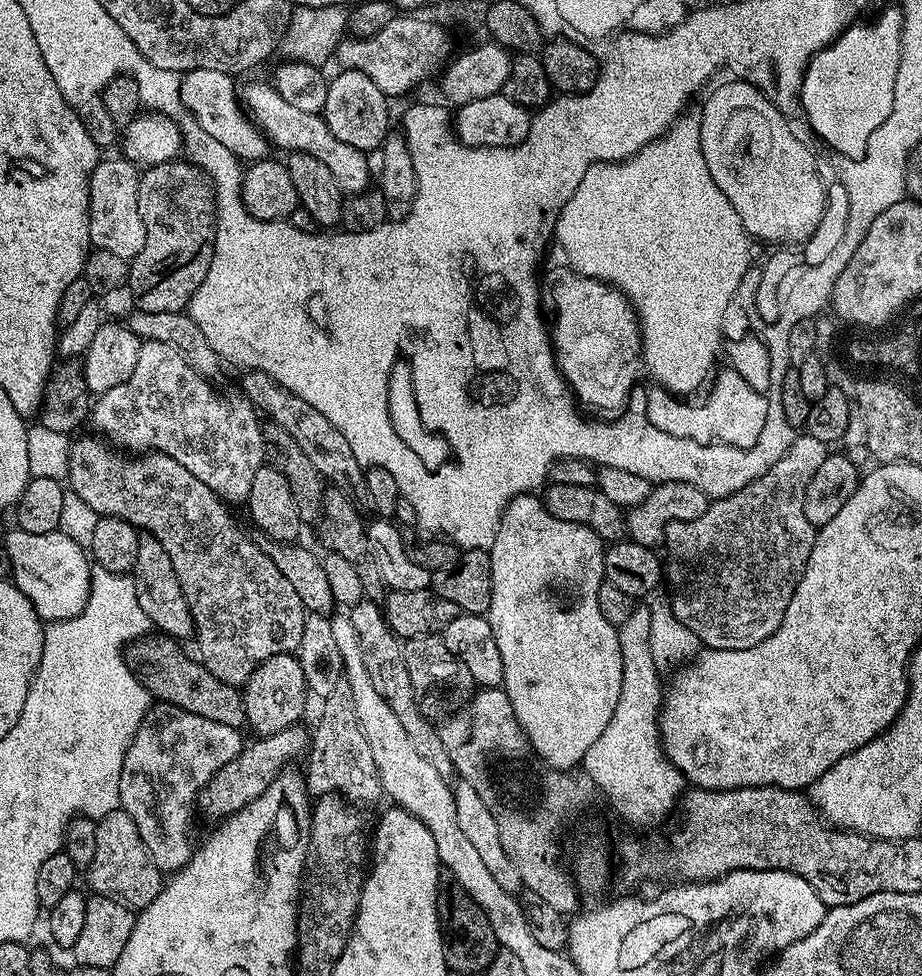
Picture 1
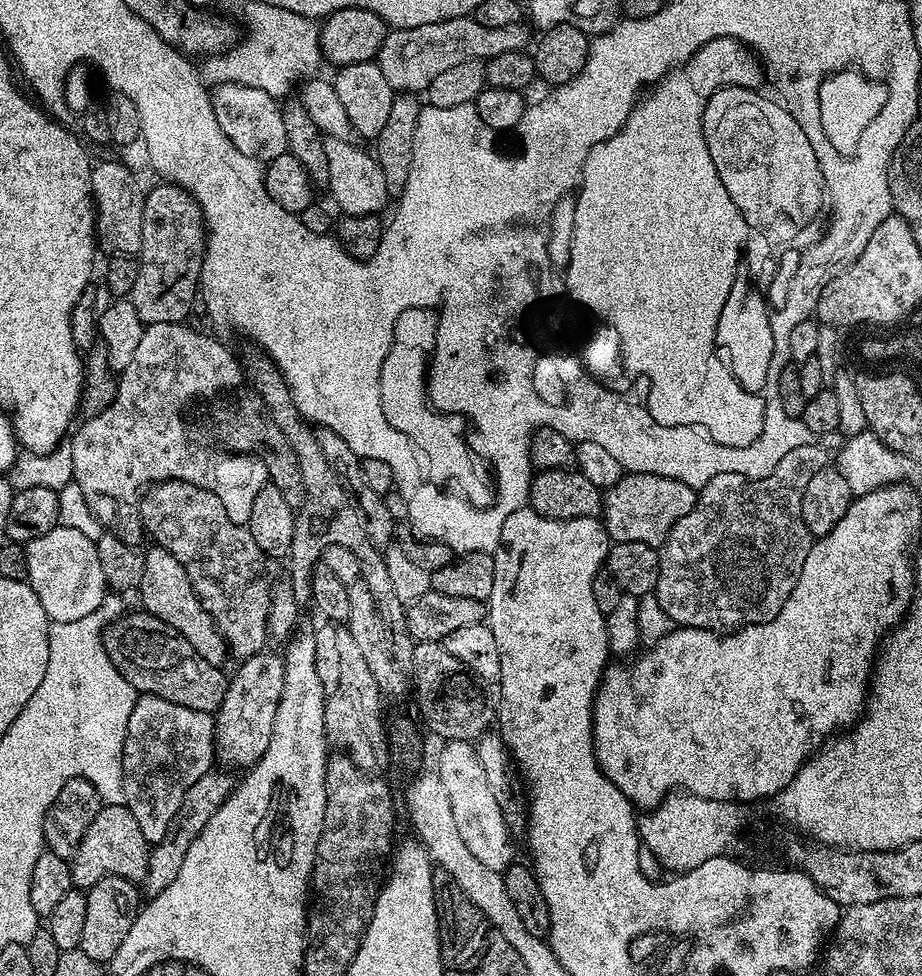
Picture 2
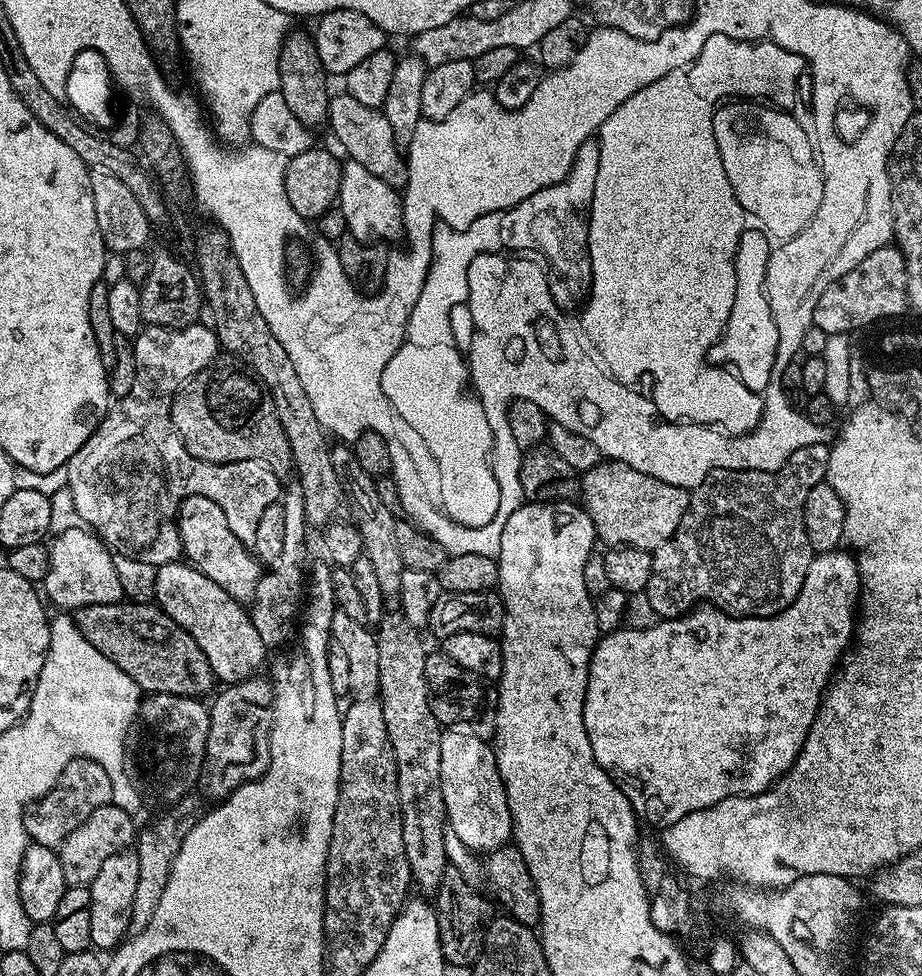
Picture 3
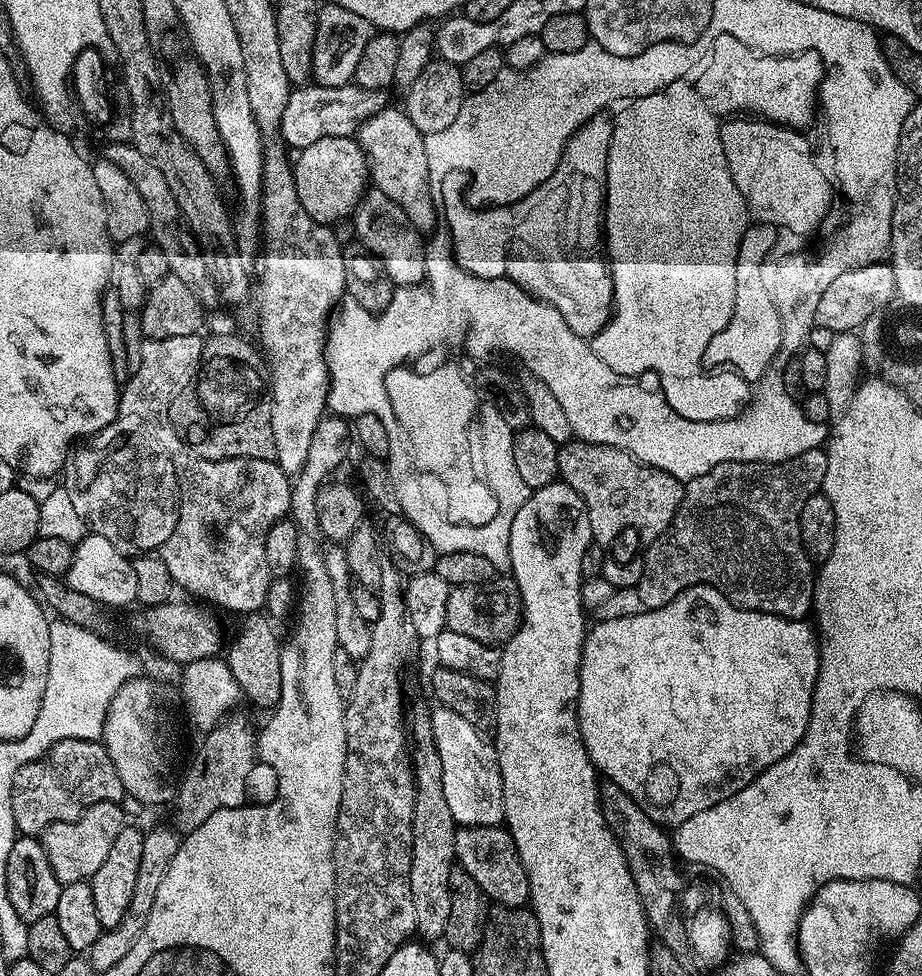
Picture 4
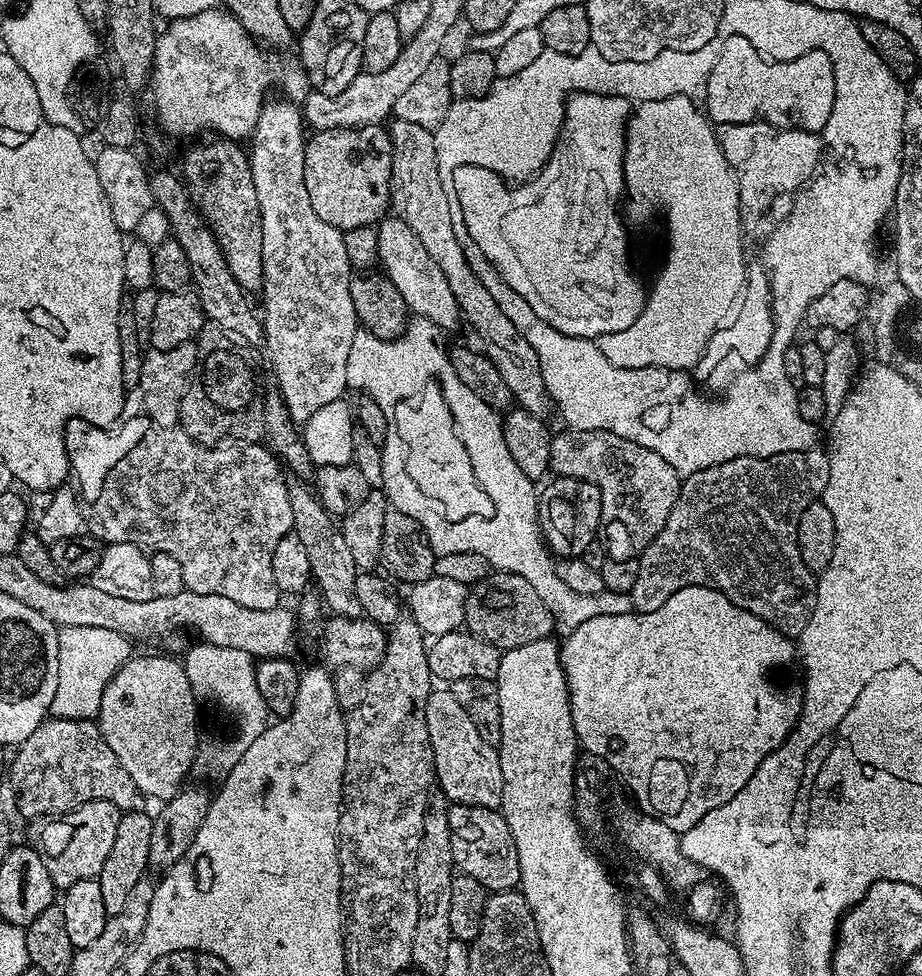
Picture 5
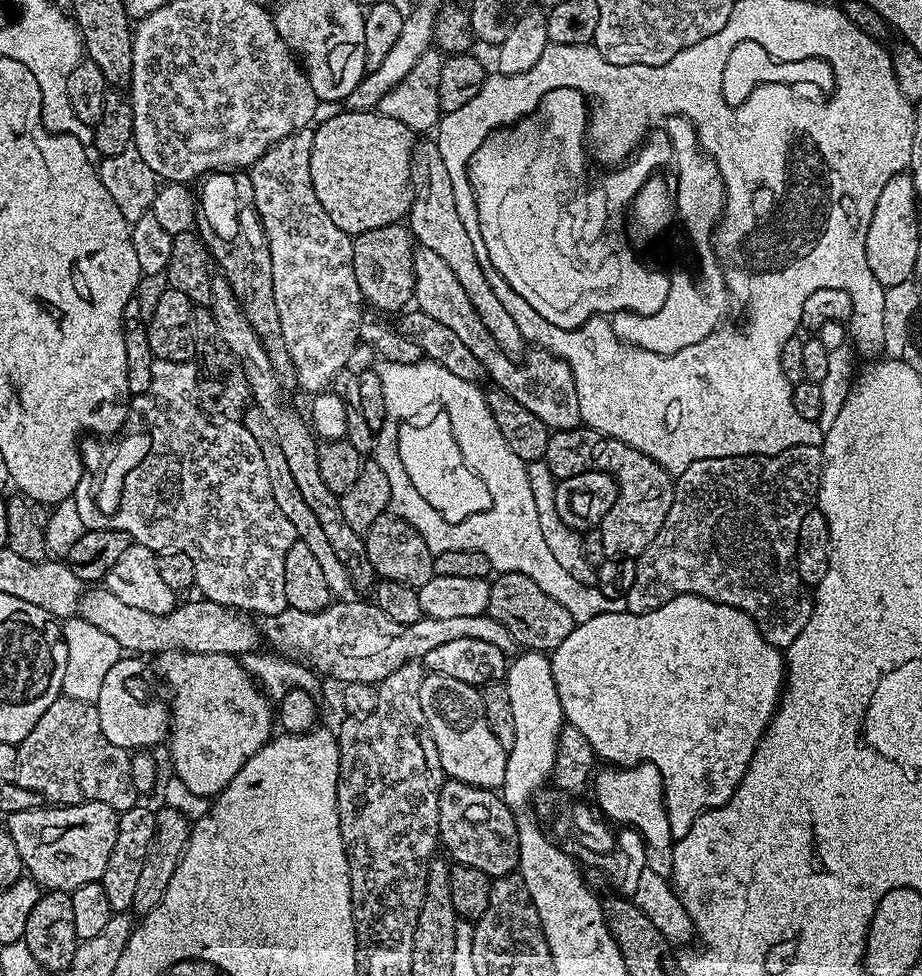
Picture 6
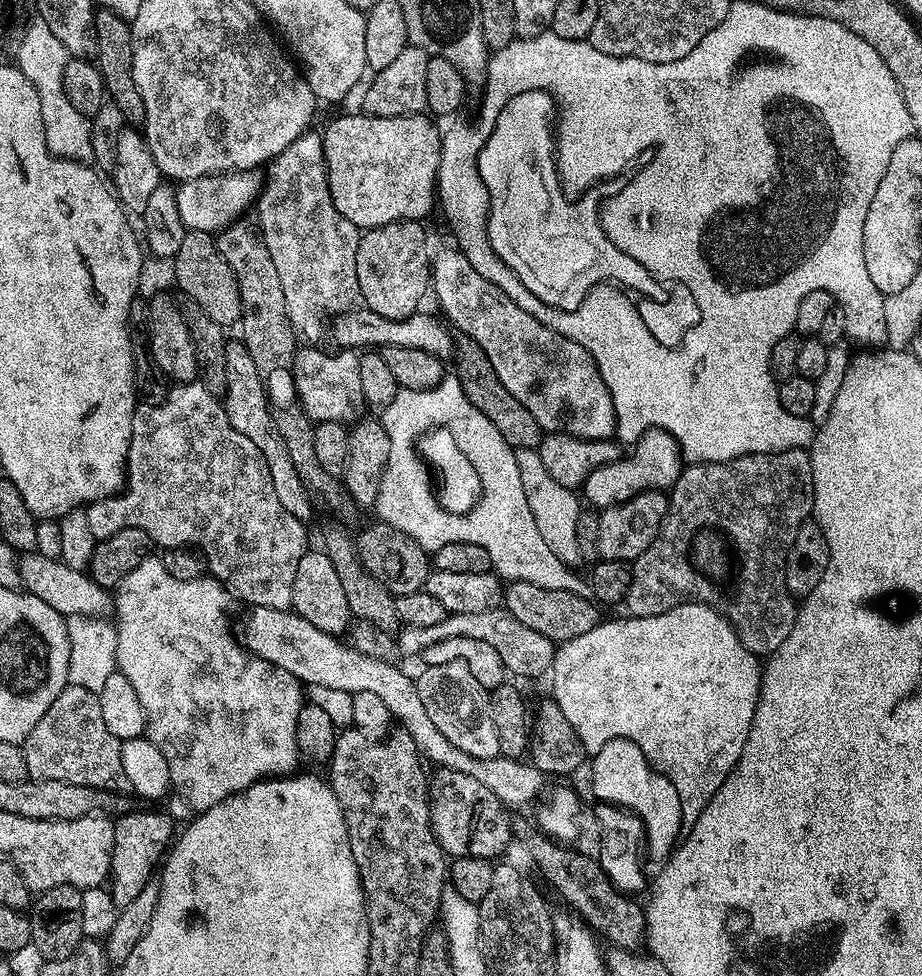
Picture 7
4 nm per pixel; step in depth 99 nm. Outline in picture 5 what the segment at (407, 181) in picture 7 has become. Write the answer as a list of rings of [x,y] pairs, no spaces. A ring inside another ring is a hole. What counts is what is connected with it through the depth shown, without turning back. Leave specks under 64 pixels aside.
[[[378,124],[361,128],[331,128],[316,132],[313,137],[304,145],[304,181],[314,214],[343,233],[385,219],[392,202],[392,138],[389,129]]]

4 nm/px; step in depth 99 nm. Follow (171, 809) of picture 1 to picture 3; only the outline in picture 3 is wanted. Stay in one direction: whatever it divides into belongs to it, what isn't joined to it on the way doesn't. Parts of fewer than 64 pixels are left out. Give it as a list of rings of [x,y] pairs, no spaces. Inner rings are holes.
[[[153,692],[140,702],[139,719],[152,731],[152,764],[168,783],[168,800],[175,802],[200,779],[206,754],[206,738],[210,734],[209,705],[195,696],[175,696]]]

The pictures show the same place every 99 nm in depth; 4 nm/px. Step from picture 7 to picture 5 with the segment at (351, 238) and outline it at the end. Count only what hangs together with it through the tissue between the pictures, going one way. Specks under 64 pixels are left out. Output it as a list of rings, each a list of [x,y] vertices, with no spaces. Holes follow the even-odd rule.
[[[283,98],[273,99],[265,103],[262,114],[256,123],[256,129],[252,131],[250,137],[250,159],[252,162],[252,177],[254,178],[254,190],[258,190],[258,206],[260,207],[260,217],[262,218],[262,266],[264,267],[264,286],[262,297],[264,296],[264,312],[262,308],[262,323],[264,325],[263,347],[268,348],[268,360],[272,363],[272,372],[276,375],[275,387],[280,396],[284,399],[284,405],[293,421],[303,422],[314,414],[326,402],[334,402],[345,395],[348,388],[348,375],[346,366],[350,358],[350,346],[354,346],[354,338],[358,331],[358,321],[354,314],[354,298],[350,298],[350,282],[354,275],[354,269],[350,258],[347,257],[344,241],[344,233],[339,228],[330,226],[330,222],[322,222],[318,214],[314,214],[314,206],[310,206],[310,194],[306,194],[306,182],[304,181],[304,145],[306,143],[306,121],[301,109],[293,101]]]

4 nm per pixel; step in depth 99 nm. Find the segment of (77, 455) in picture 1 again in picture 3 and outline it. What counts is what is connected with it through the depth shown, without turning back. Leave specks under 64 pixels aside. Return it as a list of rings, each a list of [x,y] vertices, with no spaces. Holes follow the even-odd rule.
[[[205,496],[186,497],[180,504],[176,528],[180,531],[180,546],[187,563],[206,574],[210,582],[218,582],[238,603],[247,605],[255,599],[262,565],[242,536],[230,530],[230,522],[226,522],[226,514],[218,502]]]

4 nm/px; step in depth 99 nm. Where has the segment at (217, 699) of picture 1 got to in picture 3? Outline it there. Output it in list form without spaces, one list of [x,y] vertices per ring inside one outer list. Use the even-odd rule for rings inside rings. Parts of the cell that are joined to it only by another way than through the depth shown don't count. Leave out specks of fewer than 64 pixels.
[[[121,602],[119,604],[91,604],[75,609],[74,623],[76,629],[98,650],[98,654],[106,654],[118,670],[130,674],[134,682],[145,693],[161,692],[162,694],[174,694],[175,696],[195,696],[197,698],[207,697],[207,692],[213,691],[214,677],[210,670],[210,662],[206,662],[206,654],[198,650],[198,642],[174,622],[162,609],[157,608],[155,603],[134,604],[131,602]]]

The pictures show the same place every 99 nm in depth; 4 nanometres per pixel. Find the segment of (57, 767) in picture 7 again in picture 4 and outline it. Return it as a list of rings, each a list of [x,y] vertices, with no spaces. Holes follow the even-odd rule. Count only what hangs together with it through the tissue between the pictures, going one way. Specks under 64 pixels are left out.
[[[63,740],[53,744],[41,760],[22,766],[14,776],[12,809],[17,833],[39,837],[52,824],[74,822],[98,802],[120,802],[126,793],[114,762],[103,743]]]

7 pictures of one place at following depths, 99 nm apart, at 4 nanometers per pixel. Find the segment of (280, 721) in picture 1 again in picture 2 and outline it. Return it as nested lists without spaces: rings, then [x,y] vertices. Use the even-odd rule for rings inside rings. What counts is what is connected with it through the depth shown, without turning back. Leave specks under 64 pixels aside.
[[[265,650],[253,656],[239,661],[240,669],[236,673],[231,673],[226,690],[226,698],[222,698],[222,706],[214,714],[216,722],[216,760],[225,769],[247,770],[253,764],[264,757],[266,750],[270,746],[270,734],[274,734],[274,718],[278,714],[278,702],[282,698],[284,689],[284,679],[286,670],[284,669],[283,655],[275,656],[271,650]]]

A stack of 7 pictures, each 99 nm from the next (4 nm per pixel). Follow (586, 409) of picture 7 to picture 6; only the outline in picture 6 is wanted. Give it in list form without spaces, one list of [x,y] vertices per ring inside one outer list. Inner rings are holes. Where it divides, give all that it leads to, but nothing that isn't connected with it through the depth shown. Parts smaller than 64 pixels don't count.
[[[417,247],[413,254],[413,268],[416,279],[415,307],[430,314],[430,318],[442,322],[442,326],[454,330],[458,339],[473,352],[474,358],[484,364],[487,379],[492,379],[491,383],[495,387],[506,390],[506,394],[526,406],[530,414],[542,418],[549,430],[561,432],[581,427],[578,394],[572,371],[565,360],[559,360],[551,352],[535,350],[536,352],[529,351],[523,357],[524,364],[516,364],[520,362],[506,355],[500,349],[499,342],[486,330],[482,318],[474,310],[469,289],[462,282],[458,282],[457,269],[453,265],[442,262],[442,258],[434,254],[434,250]]]

